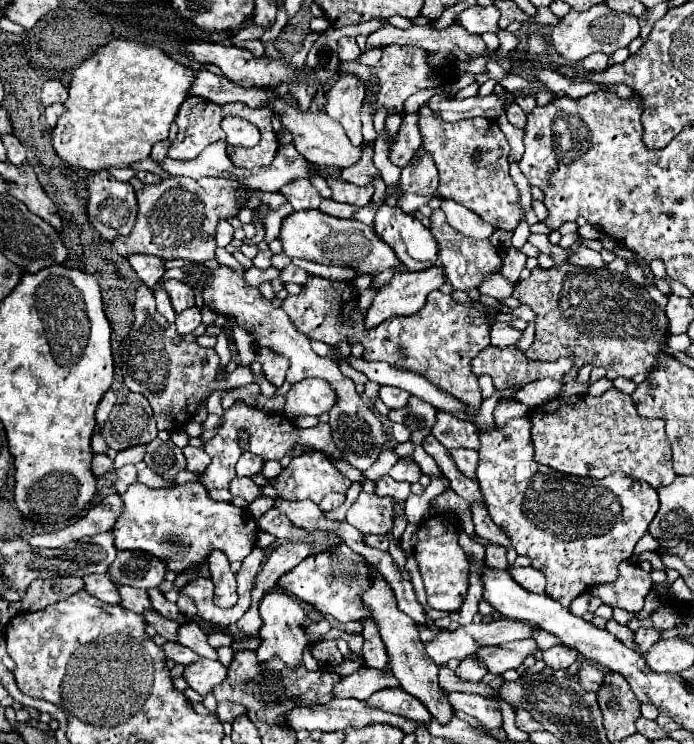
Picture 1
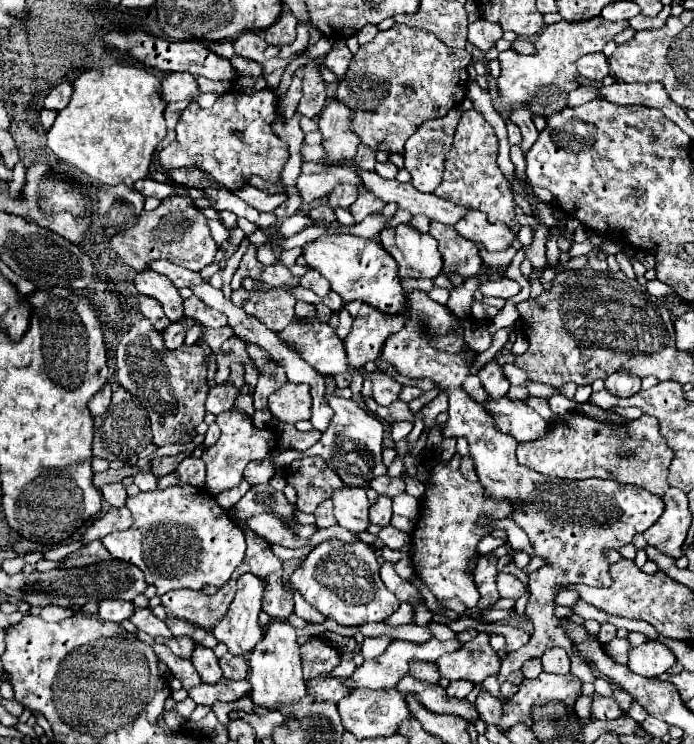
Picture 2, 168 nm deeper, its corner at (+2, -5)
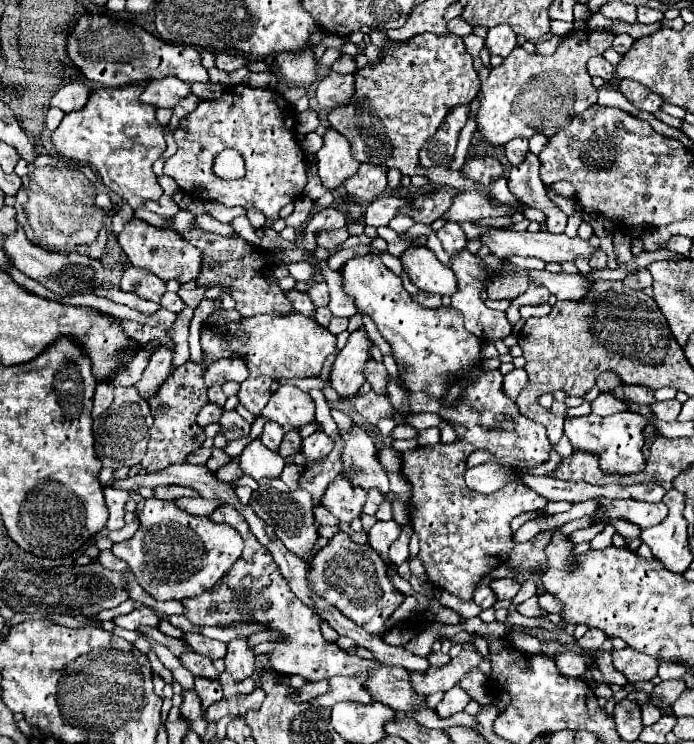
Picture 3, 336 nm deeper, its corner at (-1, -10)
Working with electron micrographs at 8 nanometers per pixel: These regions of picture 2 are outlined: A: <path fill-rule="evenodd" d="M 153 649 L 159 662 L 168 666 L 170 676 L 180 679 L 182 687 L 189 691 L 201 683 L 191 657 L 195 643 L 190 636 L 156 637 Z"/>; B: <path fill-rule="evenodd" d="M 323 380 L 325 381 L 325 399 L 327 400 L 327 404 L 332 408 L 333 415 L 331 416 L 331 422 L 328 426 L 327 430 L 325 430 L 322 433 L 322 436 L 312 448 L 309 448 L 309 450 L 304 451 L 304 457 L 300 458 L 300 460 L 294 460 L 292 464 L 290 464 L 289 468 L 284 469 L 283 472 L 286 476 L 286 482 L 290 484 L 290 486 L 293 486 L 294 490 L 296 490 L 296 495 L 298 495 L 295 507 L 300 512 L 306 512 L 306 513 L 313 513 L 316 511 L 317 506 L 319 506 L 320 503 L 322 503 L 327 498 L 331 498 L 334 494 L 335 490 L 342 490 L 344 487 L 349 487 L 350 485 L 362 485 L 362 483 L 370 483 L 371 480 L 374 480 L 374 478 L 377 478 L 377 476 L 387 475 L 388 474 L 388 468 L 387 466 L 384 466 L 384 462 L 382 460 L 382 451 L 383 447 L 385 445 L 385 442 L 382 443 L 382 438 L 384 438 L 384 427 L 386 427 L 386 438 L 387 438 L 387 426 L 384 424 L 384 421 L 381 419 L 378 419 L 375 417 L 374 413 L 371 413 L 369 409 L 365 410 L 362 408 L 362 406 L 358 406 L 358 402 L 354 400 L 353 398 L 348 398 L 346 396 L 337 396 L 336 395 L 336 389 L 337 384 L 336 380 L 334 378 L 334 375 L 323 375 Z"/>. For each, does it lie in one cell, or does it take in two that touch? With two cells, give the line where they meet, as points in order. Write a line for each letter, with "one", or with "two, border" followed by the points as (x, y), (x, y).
A: two, border (156, 643), (161, 642), (180, 657), (190, 659)
B: two, border (304, 457), (311, 455), (320, 456), (342, 480), (345, 486)

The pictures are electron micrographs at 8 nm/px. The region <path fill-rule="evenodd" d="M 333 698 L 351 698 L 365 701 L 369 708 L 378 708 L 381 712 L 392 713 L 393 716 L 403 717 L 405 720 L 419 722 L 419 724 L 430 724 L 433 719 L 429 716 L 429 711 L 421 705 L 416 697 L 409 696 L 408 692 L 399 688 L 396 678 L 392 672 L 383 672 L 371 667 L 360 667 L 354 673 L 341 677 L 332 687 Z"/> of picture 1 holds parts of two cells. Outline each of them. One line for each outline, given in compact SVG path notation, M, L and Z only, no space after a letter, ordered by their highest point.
M360 667L354 673L341 677L332 687L333 698L351 698L365 701L381 689L399 687L392 672L383 672L371 667Z
M388 687L376 691L365 700L369 708L378 708L381 712L392 713L393 716L403 717L405 720L419 722L419 724L430 724L433 719L429 711L421 705L416 697L409 696L408 692L399 687Z

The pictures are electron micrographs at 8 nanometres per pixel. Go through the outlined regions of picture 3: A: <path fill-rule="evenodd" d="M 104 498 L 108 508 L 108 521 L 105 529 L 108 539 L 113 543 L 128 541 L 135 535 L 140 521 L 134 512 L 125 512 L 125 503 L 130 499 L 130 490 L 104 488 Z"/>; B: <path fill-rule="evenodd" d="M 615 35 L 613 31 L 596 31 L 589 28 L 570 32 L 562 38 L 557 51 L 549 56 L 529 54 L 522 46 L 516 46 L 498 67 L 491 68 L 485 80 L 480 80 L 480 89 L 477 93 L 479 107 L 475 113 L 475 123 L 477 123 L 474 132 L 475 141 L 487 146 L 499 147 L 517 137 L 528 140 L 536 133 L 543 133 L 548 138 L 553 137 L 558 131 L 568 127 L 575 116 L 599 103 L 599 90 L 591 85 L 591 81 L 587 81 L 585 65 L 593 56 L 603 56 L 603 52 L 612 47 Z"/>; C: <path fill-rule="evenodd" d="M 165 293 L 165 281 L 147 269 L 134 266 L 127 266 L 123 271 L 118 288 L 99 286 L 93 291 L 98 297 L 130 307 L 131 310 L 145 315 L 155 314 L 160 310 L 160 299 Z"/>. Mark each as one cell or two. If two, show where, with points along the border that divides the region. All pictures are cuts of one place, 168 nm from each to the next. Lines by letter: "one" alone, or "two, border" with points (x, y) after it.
A: two, border (126, 512), (123, 515), (123, 525), (109, 532)
B: one
C: two, border (117, 288), (142, 298), (153, 300), (159, 304)

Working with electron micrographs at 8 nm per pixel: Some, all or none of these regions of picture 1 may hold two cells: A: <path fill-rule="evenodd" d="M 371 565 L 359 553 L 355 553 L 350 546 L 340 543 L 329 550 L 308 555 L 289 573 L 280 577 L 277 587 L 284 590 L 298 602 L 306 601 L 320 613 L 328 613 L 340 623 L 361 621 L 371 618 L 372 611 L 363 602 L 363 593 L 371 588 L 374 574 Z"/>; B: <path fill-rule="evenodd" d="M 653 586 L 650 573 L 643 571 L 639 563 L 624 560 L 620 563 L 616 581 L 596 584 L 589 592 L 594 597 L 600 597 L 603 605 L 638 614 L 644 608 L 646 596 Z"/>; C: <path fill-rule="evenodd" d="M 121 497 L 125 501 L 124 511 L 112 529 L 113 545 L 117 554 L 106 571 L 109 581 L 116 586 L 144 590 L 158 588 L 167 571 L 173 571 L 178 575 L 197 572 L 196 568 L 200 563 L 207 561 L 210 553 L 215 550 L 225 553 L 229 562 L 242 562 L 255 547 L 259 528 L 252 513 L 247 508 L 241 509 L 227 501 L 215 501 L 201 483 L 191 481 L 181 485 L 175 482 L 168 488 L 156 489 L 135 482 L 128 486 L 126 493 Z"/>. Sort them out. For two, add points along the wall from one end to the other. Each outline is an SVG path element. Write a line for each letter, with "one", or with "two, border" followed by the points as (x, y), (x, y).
A: one
B: one
C: two, border (117, 550), (143, 551), (159, 559), (167, 570)

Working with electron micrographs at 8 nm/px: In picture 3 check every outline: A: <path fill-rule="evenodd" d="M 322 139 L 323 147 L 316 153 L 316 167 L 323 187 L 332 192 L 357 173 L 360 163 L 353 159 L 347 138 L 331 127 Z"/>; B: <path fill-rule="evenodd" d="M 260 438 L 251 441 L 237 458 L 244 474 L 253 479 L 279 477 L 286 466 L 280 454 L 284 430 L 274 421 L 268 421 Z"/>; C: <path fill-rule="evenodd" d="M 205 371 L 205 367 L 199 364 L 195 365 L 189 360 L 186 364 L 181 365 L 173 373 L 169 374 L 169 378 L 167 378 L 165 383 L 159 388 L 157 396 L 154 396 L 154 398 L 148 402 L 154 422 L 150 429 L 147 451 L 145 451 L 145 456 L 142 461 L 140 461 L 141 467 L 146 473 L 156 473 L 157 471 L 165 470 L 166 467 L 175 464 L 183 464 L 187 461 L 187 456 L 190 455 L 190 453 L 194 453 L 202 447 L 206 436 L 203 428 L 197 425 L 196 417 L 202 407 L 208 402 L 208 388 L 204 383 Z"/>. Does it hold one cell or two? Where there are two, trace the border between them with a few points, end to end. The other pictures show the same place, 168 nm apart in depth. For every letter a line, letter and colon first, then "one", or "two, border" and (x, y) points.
A: one
B: two, border (260, 438), (268, 448), (279, 454)
C: one

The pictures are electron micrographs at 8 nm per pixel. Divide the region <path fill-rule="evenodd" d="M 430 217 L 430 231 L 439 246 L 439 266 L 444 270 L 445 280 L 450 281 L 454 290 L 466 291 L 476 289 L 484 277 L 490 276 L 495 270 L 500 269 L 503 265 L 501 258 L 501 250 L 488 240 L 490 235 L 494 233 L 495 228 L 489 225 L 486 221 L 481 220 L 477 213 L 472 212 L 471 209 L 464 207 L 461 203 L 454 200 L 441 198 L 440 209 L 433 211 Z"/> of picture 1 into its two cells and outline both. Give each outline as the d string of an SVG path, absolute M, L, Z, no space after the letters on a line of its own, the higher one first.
M441 198L440 209L444 211L448 225L456 229L457 233L462 233L475 240L489 239L488 237L494 233L493 225L481 220L477 213L472 212L461 203Z
M442 209L434 210L430 217L430 231L439 246L439 266L444 270L445 280L450 281L454 290L466 291L476 289L484 277L490 276L495 270L503 265L501 250L488 239L475 240L457 233L456 229L450 227L446 215Z

